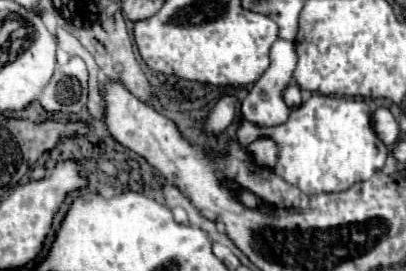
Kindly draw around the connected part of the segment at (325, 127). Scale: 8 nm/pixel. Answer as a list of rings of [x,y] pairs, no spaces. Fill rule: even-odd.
[[[312,94],[308,102],[292,108],[286,124],[276,126],[274,130],[258,130],[258,126],[250,126],[246,120],[238,126],[238,142],[242,146],[248,146],[262,134],[270,134],[280,148],[274,172],[298,186],[304,194],[348,190],[352,184],[368,180],[374,170],[380,170],[386,164],[388,150],[372,128],[370,106],[360,98]]]

